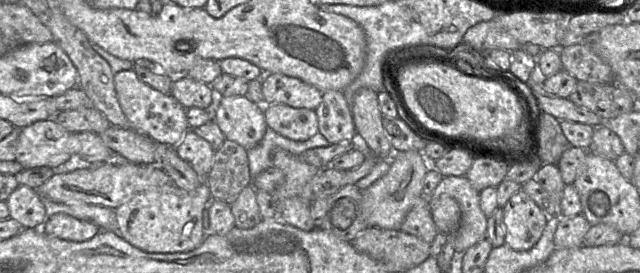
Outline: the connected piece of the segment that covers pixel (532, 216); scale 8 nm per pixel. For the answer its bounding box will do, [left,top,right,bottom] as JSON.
[502,189,548,251]

